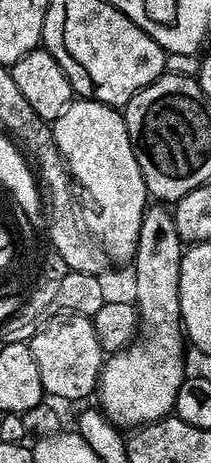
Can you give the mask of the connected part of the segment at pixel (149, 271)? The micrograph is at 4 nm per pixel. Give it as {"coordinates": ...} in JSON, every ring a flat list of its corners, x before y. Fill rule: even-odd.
{"coordinates":[[162,204,147,205,132,263,132,298,138,308,140,333,125,350,119,350,103,361,96,391,96,398,102,401,102,413,119,428,146,426,167,417,176,404,180,384,188,377,188,346,178,316,183,249,184,243,176,232,173,213]]}

